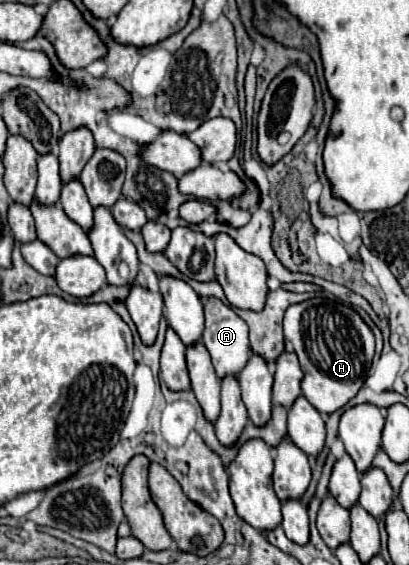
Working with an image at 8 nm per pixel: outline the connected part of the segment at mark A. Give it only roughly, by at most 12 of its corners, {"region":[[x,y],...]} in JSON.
{"region":[[219,299],[205,303],[207,347],[219,379],[251,357],[247,323]]}

